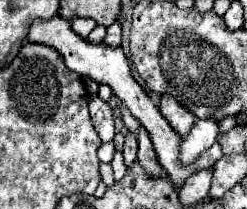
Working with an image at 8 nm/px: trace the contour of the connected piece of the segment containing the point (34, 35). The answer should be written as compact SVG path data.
M53 16L51 20L45 20L45 22L33 22L31 30L29 30L29 36L27 36L29 42L39 42L39 44L47 44L47 46L53 46L55 50L61 52L65 64L69 70L77 72L79 76L91 76L97 84L107 84L111 86L113 94L129 108L129 112L141 122L141 126L149 132L149 138L155 146L155 152L157 152L157 158L161 162L161 166L167 170L167 174L171 176L171 180L175 182L175 186L181 186L189 174L193 174L193 170L203 170L207 168L207 164L215 164L219 158L223 158L223 150L221 146L215 142L209 150L205 150L201 154L201 158L197 160L195 166L191 168L183 168L177 164L177 148L179 148L179 142L181 142L181 136L177 132L173 132L173 128L169 126L169 122L161 116L159 108L153 106L151 98L145 94L145 90L135 82L135 78L131 76L131 70L129 70L129 64L127 64L127 58L125 58L125 52L121 48L113 48L113 46L105 46L103 42L101 44L93 44L89 42L87 38L81 38L73 32L69 20L61 18L61 16Z

